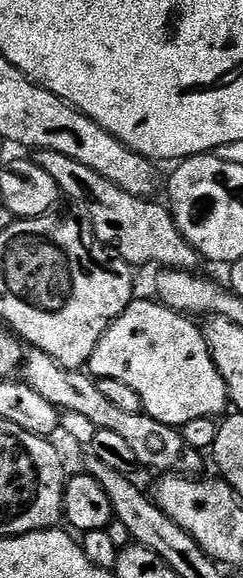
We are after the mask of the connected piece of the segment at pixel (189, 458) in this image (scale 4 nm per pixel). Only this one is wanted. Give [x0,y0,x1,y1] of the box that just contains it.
[24,348,203,477]

